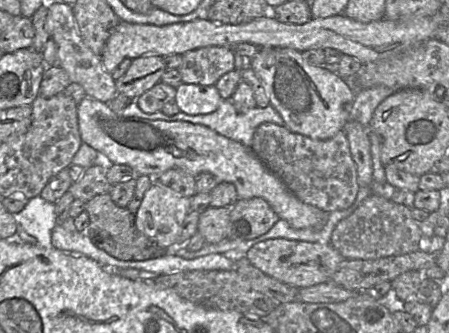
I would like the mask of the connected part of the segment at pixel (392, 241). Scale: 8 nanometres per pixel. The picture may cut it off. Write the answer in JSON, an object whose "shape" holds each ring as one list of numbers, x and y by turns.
{"shape":[[371,194,348,217,335,226,330,244,349,260,373,260,409,254,419,250,422,233,411,215,411,205,396,203]]}

